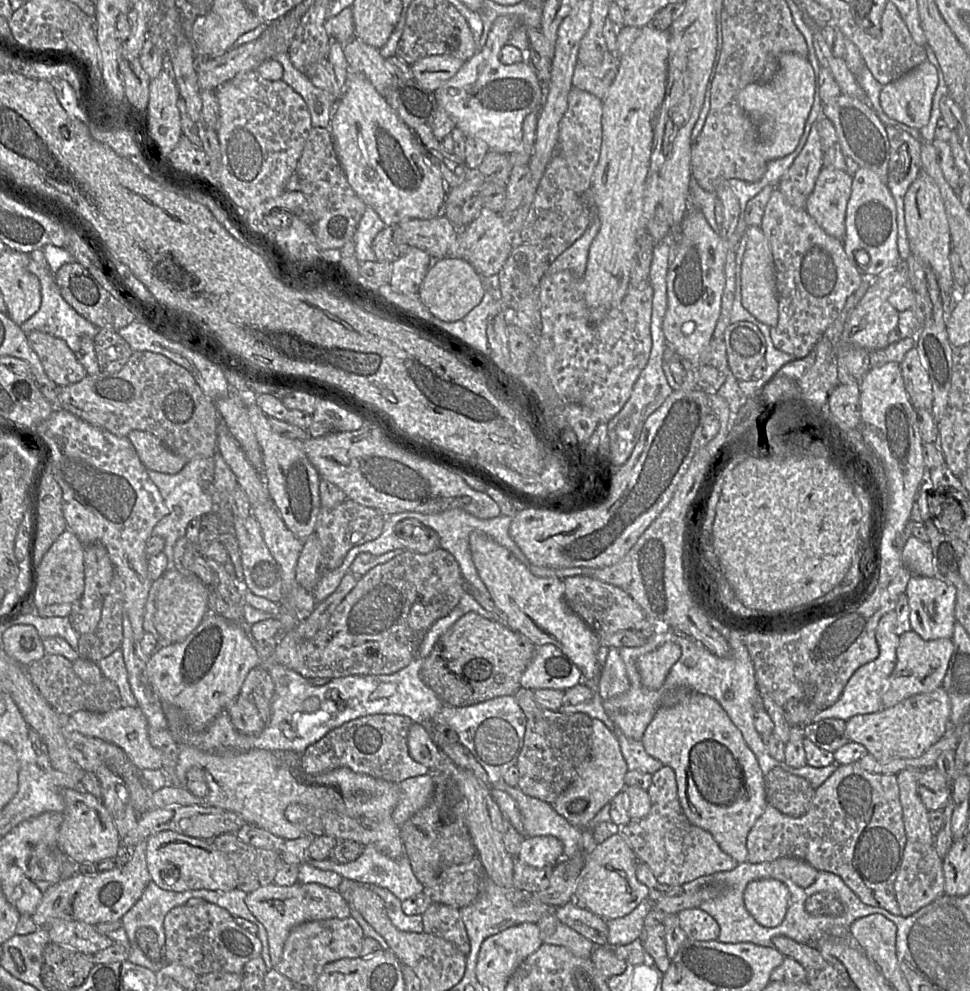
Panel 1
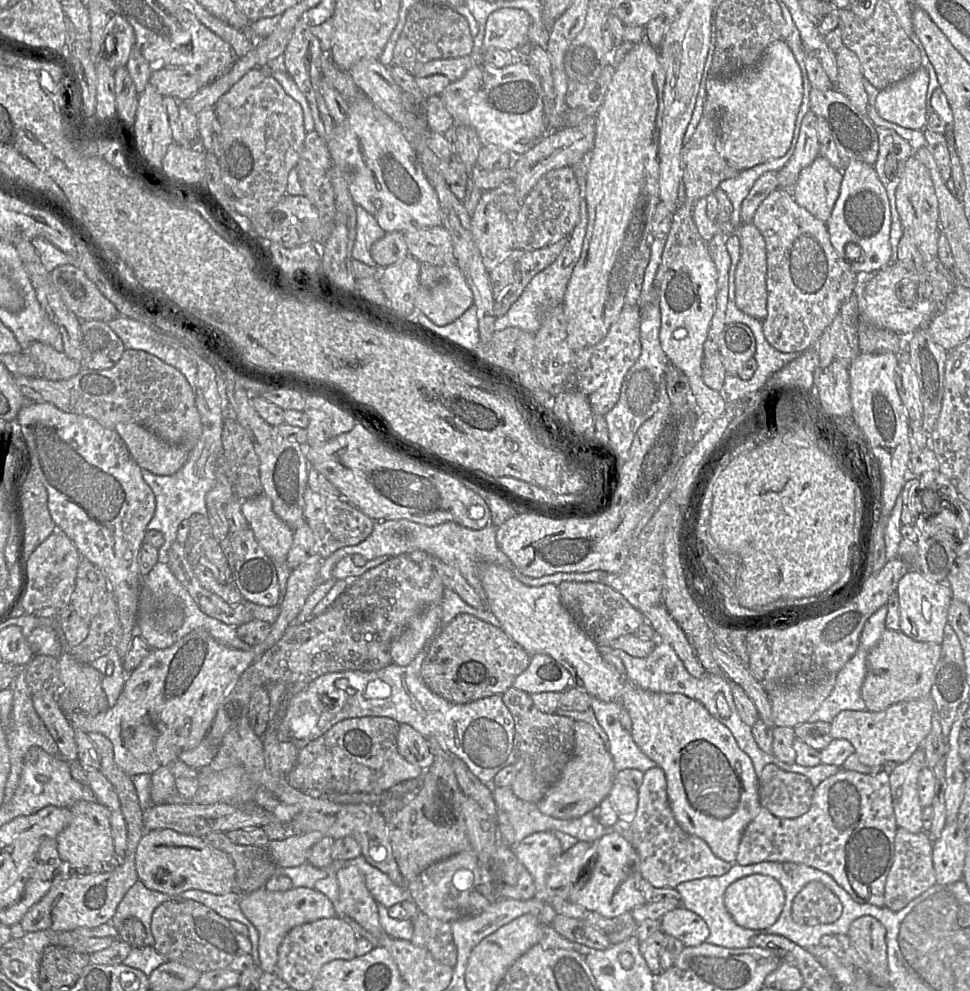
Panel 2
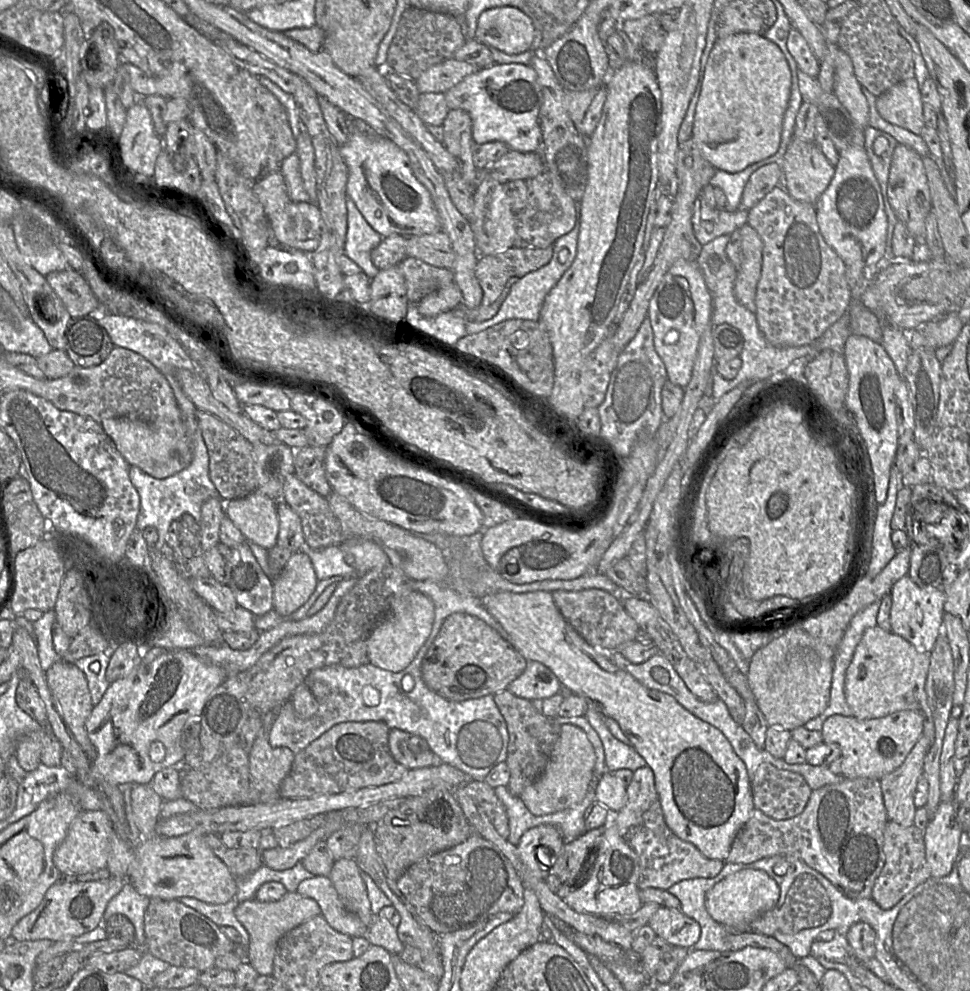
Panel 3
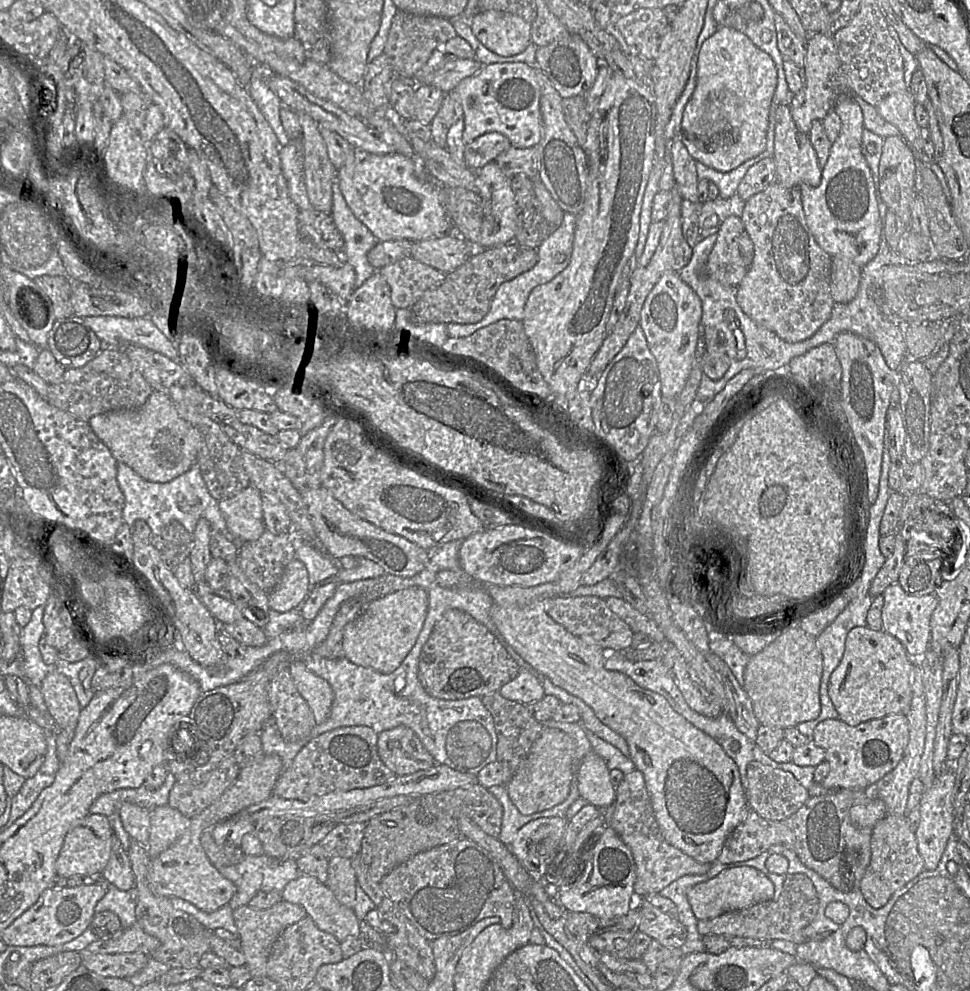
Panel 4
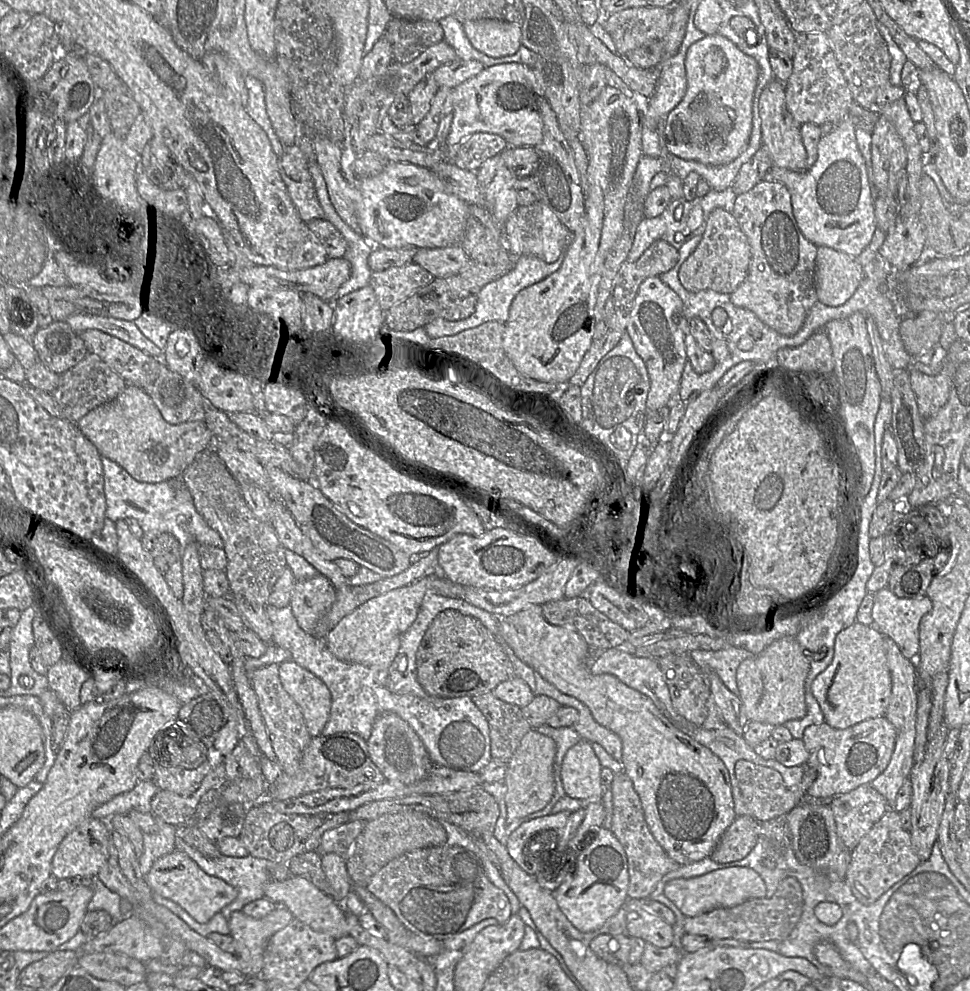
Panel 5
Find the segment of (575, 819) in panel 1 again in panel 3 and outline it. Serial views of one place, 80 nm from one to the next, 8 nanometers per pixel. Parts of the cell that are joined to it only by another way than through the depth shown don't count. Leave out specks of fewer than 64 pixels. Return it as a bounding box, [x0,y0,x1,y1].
[519,724,596,815]

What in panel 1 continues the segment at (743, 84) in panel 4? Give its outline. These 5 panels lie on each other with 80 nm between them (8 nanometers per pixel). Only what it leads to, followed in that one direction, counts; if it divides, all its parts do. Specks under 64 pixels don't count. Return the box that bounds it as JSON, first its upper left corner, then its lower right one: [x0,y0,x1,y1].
[738,52,818,162]

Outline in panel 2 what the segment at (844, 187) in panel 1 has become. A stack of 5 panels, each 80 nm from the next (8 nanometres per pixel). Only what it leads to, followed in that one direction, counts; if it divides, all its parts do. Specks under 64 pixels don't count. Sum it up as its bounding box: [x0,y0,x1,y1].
[791,155,843,223]

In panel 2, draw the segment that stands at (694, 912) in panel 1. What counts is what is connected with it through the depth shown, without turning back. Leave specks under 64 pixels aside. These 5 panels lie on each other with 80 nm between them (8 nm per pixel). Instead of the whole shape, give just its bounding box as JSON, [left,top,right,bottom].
[660,906,710,947]

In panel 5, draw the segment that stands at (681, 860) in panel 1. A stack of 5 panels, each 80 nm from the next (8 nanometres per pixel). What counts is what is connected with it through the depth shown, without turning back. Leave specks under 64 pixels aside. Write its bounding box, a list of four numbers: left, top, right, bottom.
[611,772,681,900]

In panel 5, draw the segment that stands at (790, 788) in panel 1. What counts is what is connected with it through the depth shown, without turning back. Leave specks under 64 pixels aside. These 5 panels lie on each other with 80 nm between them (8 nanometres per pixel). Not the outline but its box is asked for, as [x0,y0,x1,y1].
[734,760,805,821]

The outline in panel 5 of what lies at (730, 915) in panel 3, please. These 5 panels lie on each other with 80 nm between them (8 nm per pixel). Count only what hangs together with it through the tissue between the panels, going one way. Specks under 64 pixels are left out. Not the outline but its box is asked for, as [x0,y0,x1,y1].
[663,867,766,917]

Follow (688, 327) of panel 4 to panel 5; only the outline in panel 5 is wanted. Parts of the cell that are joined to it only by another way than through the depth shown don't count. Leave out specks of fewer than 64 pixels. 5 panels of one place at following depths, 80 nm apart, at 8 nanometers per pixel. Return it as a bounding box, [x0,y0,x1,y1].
[626,276,688,412]

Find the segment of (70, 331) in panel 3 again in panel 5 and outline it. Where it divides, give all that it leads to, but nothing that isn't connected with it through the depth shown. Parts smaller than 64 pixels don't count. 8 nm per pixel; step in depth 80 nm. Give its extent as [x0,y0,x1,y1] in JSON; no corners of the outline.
[31,320,88,375]

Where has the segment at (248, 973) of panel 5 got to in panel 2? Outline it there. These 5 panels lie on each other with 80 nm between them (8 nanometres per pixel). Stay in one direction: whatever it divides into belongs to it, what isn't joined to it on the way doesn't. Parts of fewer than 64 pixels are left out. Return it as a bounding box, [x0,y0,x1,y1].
[240,887,336,973]

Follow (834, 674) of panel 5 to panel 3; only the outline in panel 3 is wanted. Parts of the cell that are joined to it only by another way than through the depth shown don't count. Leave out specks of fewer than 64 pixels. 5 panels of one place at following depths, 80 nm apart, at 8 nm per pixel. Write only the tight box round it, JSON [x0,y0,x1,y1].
[845,626,935,745]

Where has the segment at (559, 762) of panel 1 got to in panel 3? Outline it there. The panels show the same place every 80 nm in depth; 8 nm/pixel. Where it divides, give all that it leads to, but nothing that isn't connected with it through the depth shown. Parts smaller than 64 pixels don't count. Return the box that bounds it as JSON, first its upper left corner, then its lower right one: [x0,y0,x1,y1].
[493,690,561,797]

